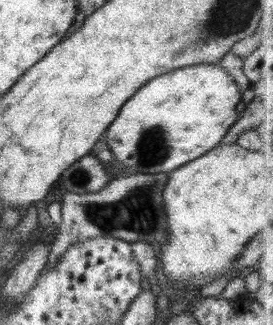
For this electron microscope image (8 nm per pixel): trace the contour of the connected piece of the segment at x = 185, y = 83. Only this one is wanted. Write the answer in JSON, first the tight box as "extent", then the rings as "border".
{"extent":[104,64,247,174],"border":[[[220,64],[216,65],[195,65],[188,66],[185,68],[180,68],[172,70],[172,72],[158,76],[157,78],[152,78],[150,82],[146,82],[144,86],[136,91],[130,100],[126,101],[124,105],[120,108],[118,112],[118,117],[114,118],[114,121],[108,125],[108,129],[104,134],[104,139],[106,140],[106,146],[112,150],[116,162],[124,164],[126,168],[132,170],[131,174],[142,173],[142,174],[158,174],[166,173],[169,174],[176,168],[202,156],[204,153],[210,151],[214,147],[221,144],[224,135],[229,132],[232,124],[236,122],[237,118],[240,116],[241,107],[247,102],[246,93],[238,92],[238,88],[233,81],[233,78],[229,76]]]}

